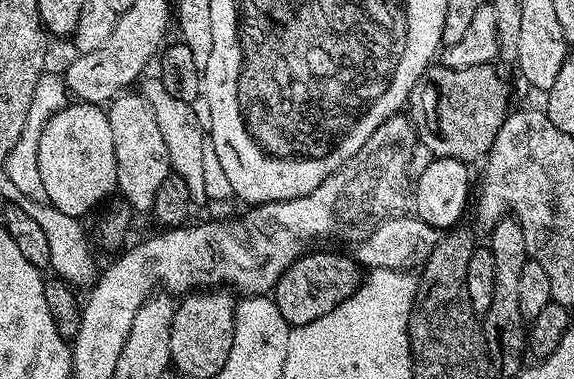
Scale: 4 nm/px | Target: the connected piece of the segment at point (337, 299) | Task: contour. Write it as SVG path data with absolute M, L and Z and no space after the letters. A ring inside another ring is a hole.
M309 250L294 260L290 269L282 273L282 277L274 288L274 298L282 317L289 328L310 325L310 321L318 321L326 313L330 313L342 301L346 301L355 293L362 282L362 271L351 254L339 255L336 251Z

